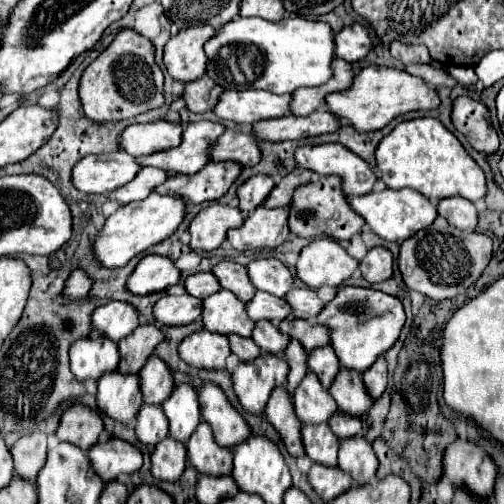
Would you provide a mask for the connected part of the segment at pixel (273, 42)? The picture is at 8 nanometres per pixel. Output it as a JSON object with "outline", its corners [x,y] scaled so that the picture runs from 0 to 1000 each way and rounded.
{"outline":[[[464,34],[456,46],[448,46],[429,69],[421,69],[409,89],[405,105],[413,113],[413,137],[409,145],[417,153],[429,149],[425,121],[433,113],[433,97],[444,89],[460,85],[484,85],[484,89],[504,89],[512,105],[524,113],[524,137],[520,149],[496,165],[496,169],[452,169],[464,177],[532,177],[540,185],[579,185],[591,173],[627,173],[635,165],[647,165],[659,153],[659,113],[663,113],[663,65],[655,50],[635,46],[635,42],[611,42],[599,34],[583,38],[560,38],[552,46],[536,46],[516,34]]]}

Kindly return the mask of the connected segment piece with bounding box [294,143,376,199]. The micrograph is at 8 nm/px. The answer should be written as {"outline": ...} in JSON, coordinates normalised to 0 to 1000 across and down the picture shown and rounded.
{"outline":[[[643,284],[643,288],[595,288],[583,300],[587,327],[631,347],[671,347],[679,355],[679,383],[694,395],[706,387],[722,387],[738,379],[746,363],[746,347],[738,335],[710,312],[698,308],[675,284]]]}

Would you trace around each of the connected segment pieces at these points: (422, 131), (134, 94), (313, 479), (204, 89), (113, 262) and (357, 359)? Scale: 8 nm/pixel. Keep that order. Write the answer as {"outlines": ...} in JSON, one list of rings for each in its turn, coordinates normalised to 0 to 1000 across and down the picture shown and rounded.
{"outlines":[[[[833,232],[790,244],[746,292],[746,331],[770,375],[825,375],[857,403],[885,391],[921,391],[929,399],[964,387],[964,351],[948,323],[925,304],[917,284],[869,236]]],[[[242,58],[218,93],[210,93],[163,145],[159,196],[175,236],[218,244],[226,236],[258,236],[321,208],[321,141],[306,121],[306,89],[286,69]]],[[[631,919],[619,923],[619,931],[611,938],[611,958],[627,974],[627,982],[647,998],[667,990],[671,982],[679,982],[683,974],[690,974],[698,966],[698,950],[690,950],[690,942],[683,942],[683,935],[675,935],[667,927],[635,927]]],[[[401,149],[397,157],[365,169],[361,196],[381,224],[405,224],[429,208],[437,181],[440,181],[440,173],[433,173],[413,149]]],[[[298,383],[282,399],[238,411],[230,423],[222,423],[210,435],[202,458],[190,466],[190,474],[183,482],[187,514],[194,522],[202,522],[202,530],[214,530],[214,534],[246,530],[266,506],[290,498],[298,486],[310,486],[321,474],[329,474],[333,466],[341,466],[349,458],[349,450],[361,442],[365,423],[369,423],[365,399],[357,399],[341,387],[317,387],[317,383]]],[[[675,569],[667,589],[627,625],[631,645],[655,653],[655,685],[679,728],[722,740],[790,673],[806,637],[794,593],[722,569]]]]}

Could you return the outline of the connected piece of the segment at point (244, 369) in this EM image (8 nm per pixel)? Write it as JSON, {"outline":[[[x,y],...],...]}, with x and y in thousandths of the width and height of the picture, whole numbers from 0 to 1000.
{"outline":[[[520,700],[496,720],[476,720],[460,740],[460,772],[484,808],[500,823],[516,823],[536,792],[544,768],[563,764],[571,748],[571,720],[560,704]]]}

